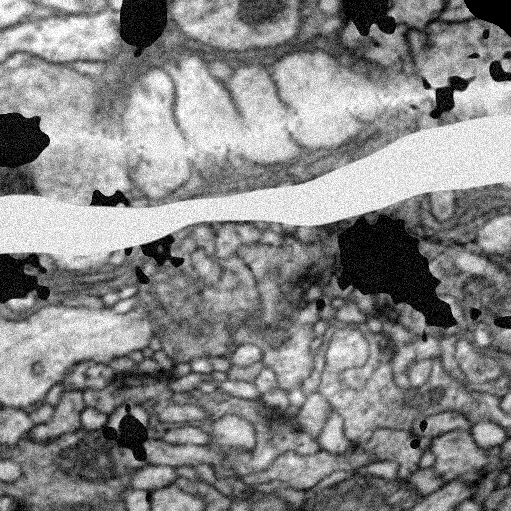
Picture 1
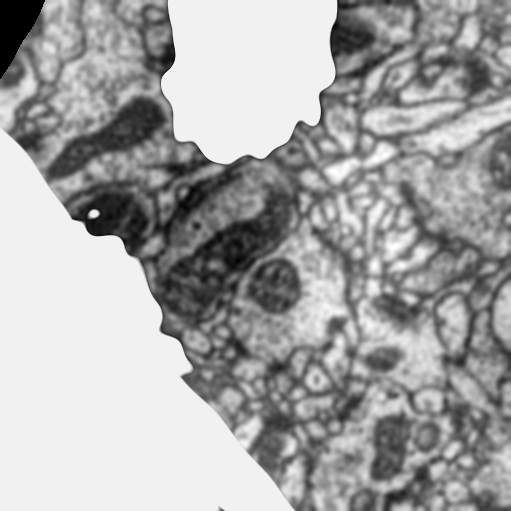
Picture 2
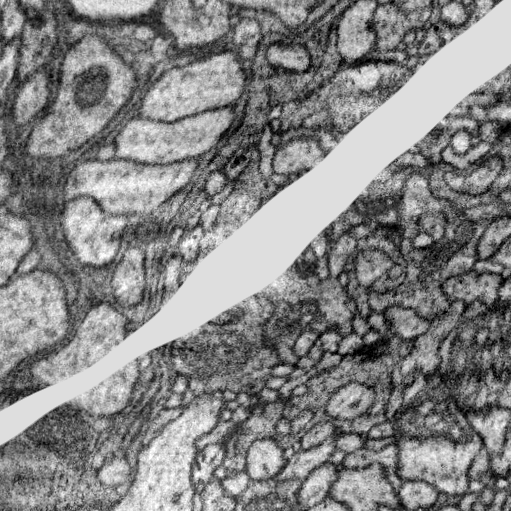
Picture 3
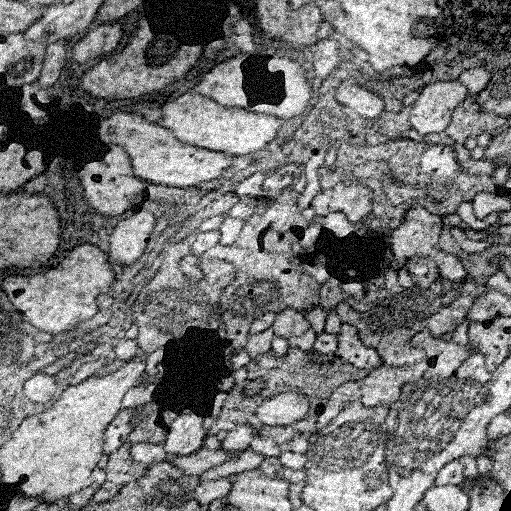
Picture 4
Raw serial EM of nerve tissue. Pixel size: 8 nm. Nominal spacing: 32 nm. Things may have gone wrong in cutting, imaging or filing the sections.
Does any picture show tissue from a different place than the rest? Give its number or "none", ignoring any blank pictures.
2

